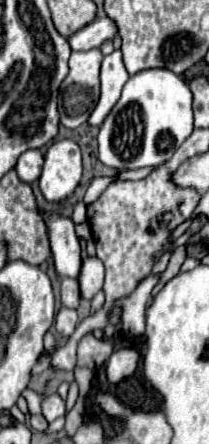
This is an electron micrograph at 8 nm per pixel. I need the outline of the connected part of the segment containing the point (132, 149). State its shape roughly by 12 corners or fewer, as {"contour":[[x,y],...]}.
{"contour":[[169,69],[123,87],[99,161],[159,167],[193,131],[193,95]]}

